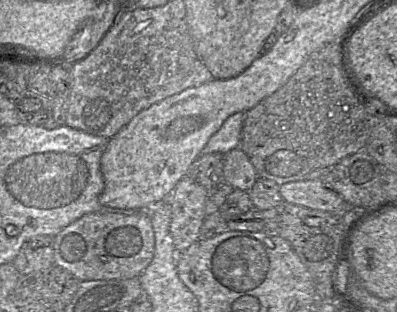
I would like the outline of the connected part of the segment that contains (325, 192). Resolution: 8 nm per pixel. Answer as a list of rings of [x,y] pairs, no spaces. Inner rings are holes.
[[[320,179],[288,182],[280,186],[280,194],[287,203],[313,210],[332,212],[344,207],[344,200],[332,190],[326,188]]]

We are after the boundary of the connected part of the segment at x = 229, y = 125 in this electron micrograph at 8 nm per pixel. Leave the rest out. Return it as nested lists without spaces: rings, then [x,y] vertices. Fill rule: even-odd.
[[[237,112],[228,117],[220,129],[211,136],[201,155],[211,153],[227,154],[240,147],[241,132],[245,120],[245,112]]]

